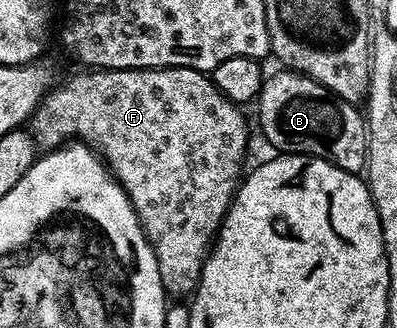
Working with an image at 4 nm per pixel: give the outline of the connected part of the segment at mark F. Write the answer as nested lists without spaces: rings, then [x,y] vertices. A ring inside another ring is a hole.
[[[158,67],[156,69],[142,69],[140,71],[107,71],[104,69],[85,69],[82,75],[73,75],[65,84],[54,86],[46,95],[45,100],[37,106],[31,120],[31,134],[34,144],[41,149],[56,149],[70,141],[80,140],[86,147],[93,148],[100,155],[113,172],[114,179],[120,183],[127,193],[131,205],[153,246],[155,257],[159,261],[159,277],[165,286],[166,296],[185,295],[192,296],[197,289],[197,282],[201,279],[201,270],[205,264],[205,257],[211,250],[211,240],[221,230],[221,222],[229,211],[229,205],[242,178],[241,162],[245,159],[245,146],[249,143],[249,127],[245,124],[245,115],[240,106],[228,99],[213,84],[212,78],[204,71],[196,71],[190,67]]]

